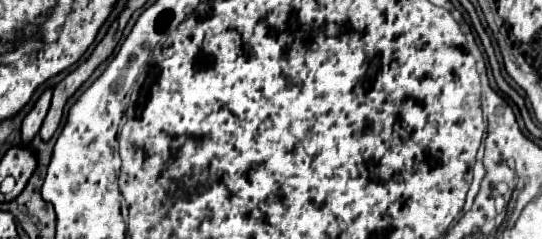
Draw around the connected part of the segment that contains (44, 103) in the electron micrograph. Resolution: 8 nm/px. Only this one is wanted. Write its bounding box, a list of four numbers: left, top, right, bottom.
[21,89,53,145]

